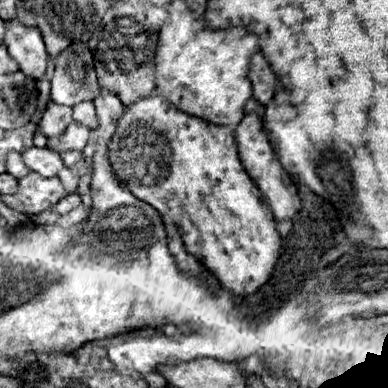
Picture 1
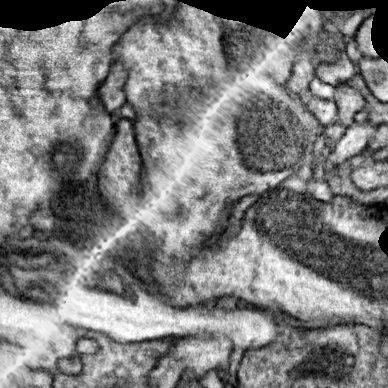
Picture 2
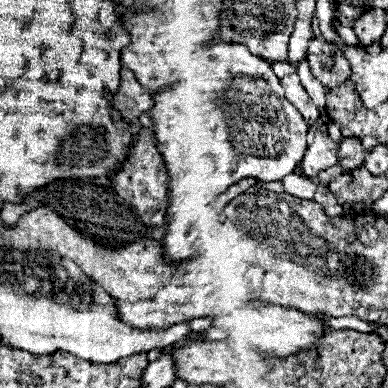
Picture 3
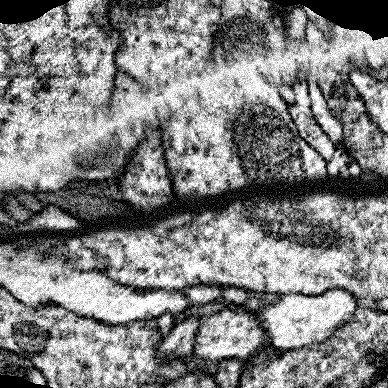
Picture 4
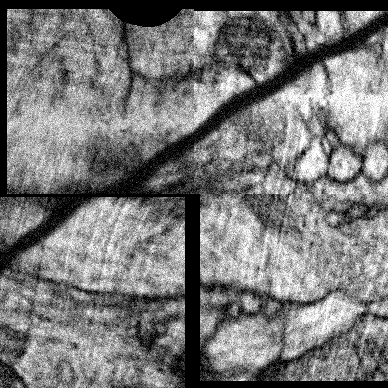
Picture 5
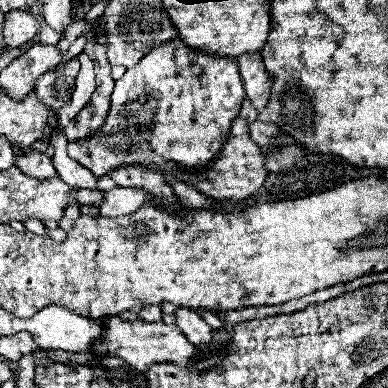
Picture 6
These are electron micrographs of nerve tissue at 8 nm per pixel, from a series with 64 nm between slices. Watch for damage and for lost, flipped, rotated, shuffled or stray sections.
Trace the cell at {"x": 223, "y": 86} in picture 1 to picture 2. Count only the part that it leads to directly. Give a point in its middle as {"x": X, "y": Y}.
{"x": 169, "y": 57}

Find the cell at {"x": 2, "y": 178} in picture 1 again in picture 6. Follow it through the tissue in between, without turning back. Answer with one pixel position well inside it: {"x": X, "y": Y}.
{"x": 0, "y": 155}

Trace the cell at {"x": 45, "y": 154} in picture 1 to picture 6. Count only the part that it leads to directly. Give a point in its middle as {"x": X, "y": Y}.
{"x": 77, "y": 176}

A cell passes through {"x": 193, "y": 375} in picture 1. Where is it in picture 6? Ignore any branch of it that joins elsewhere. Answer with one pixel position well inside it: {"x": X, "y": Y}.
{"x": 140, "y": 344}

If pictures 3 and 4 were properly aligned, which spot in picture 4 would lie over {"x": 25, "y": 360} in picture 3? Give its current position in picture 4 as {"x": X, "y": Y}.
{"x": 24, "y": 319}

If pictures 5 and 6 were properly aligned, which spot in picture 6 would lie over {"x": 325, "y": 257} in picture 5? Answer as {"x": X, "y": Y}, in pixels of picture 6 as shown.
{"x": 67, "y": 273}

